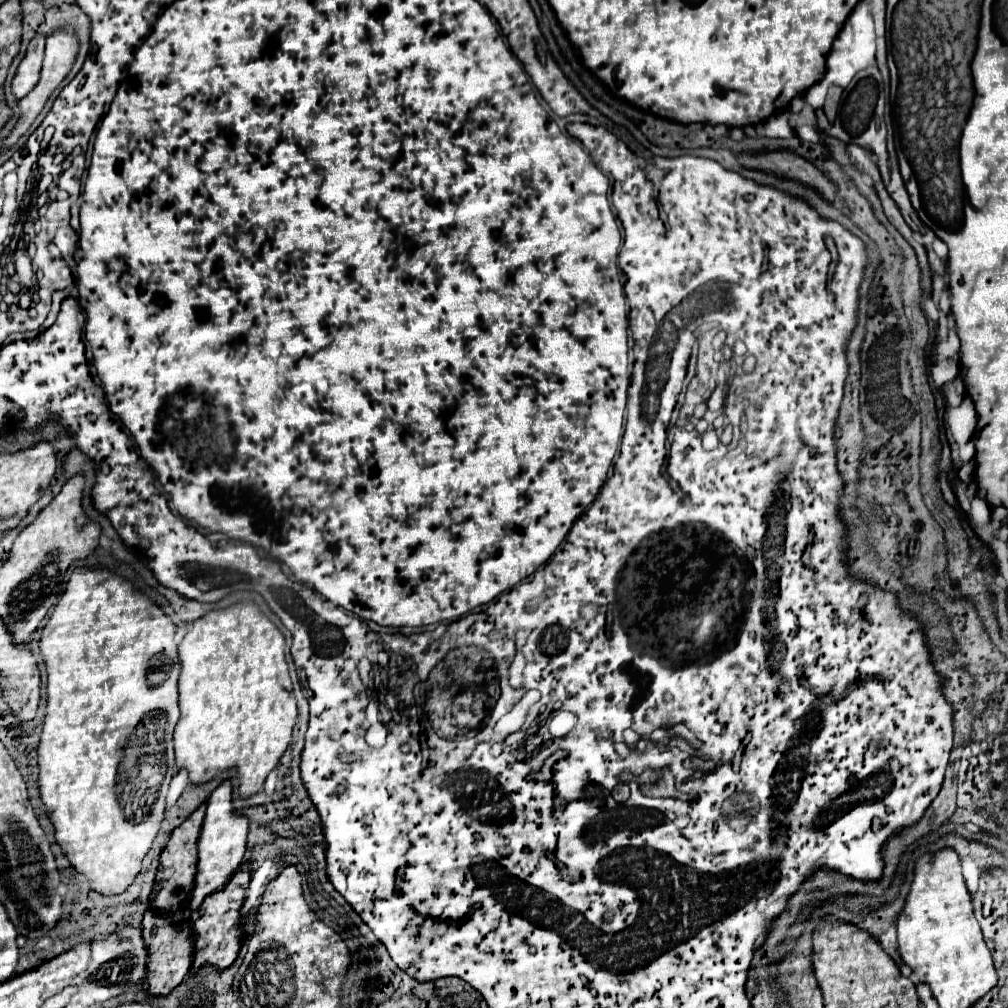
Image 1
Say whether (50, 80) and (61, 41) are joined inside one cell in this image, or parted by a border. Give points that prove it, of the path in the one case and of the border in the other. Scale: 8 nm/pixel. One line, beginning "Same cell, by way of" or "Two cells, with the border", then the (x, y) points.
Same cell, by way of (58, 61)

